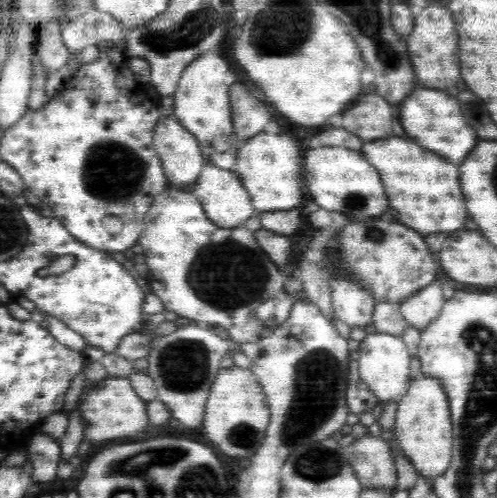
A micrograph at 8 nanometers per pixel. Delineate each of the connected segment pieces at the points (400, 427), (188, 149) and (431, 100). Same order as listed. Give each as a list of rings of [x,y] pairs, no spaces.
[[[421,375],[411,381],[397,401],[392,434],[396,435],[401,454],[416,467],[422,477],[434,480],[448,468],[453,455],[450,401],[438,379]]]
[[[163,114],[158,120],[156,127],[154,127],[153,147],[156,149],[169,184],[174,184],[174,186],[188,186],[190,184],[188,188],[184,189],[195,185],[205,165],[204,157],[202,157],[199,142],[190,132],[180,126],[173,114],[172,118]]]
[[[432,88],[412,90],[400,104],[400,122],[408,138],[427,150],[436,152],[438,156],[448,158],[454,164],[460,164],[478,142],[478,134],[468,126],[462,114],[456,98]]]

